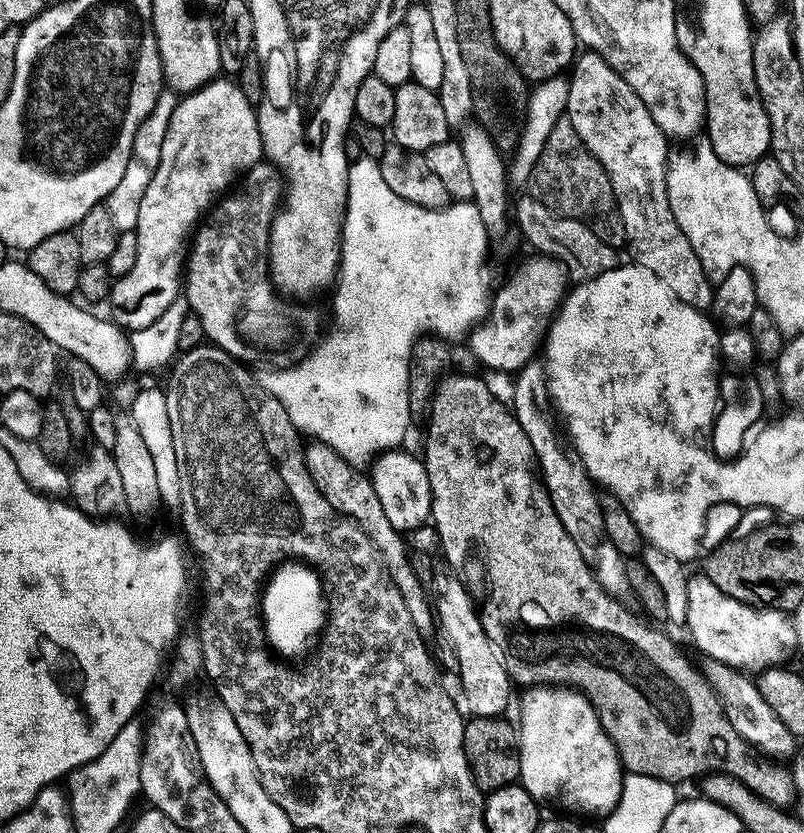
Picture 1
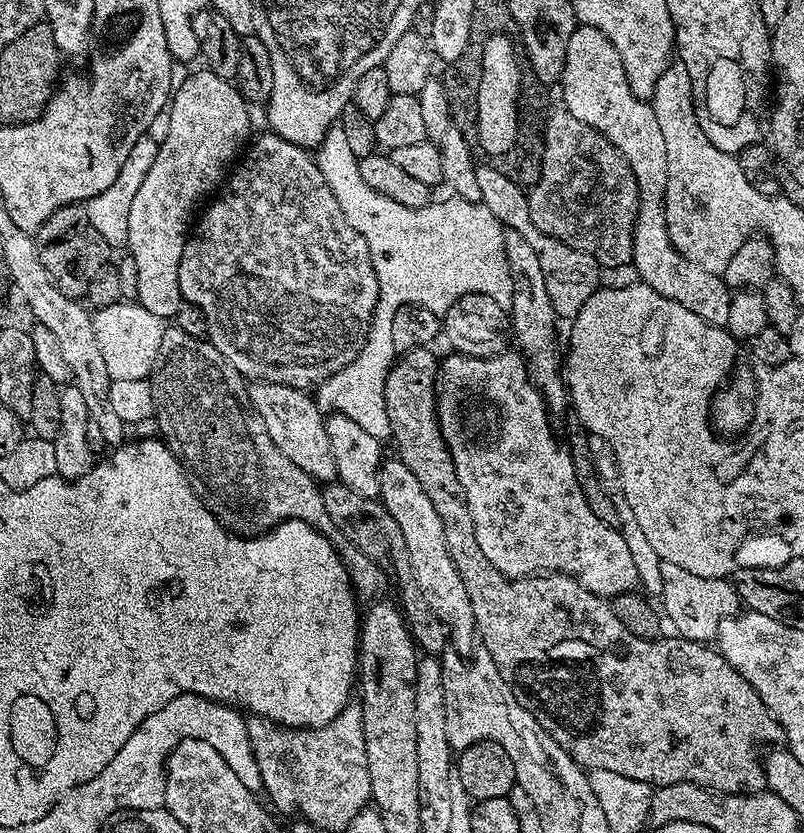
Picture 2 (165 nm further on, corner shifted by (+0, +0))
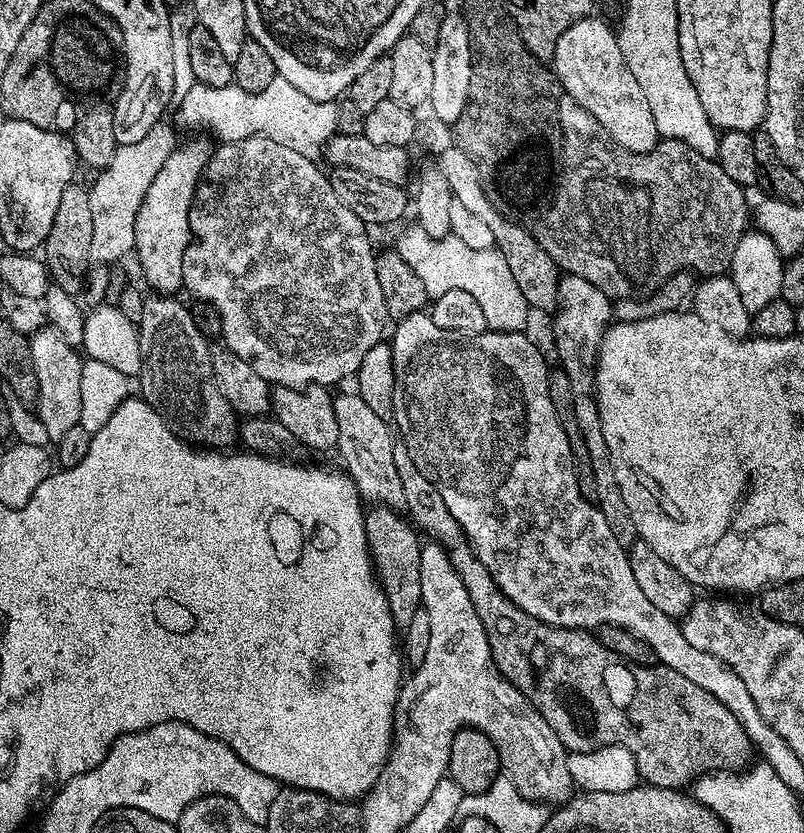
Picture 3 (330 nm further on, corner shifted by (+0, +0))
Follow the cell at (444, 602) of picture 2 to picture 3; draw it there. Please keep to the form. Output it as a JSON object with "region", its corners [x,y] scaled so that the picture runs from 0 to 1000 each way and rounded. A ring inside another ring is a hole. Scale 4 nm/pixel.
{"region":[[[447,473],[437,474],[419,474],[413,483],[415,502],[420,502],[418,538],[428,551],[427,561],[443,580],[443,587],[454,601],[463,600],[458,603],[466,603],[473,607],[496,606],[502,594],[502,573],[495,569],[495,559],[490,559],[495,533],[494,529],[493,533],[488,529],[489,515],[479,501],[465,497],[465,492],[460,492],[460,487],[450,483]]]}

